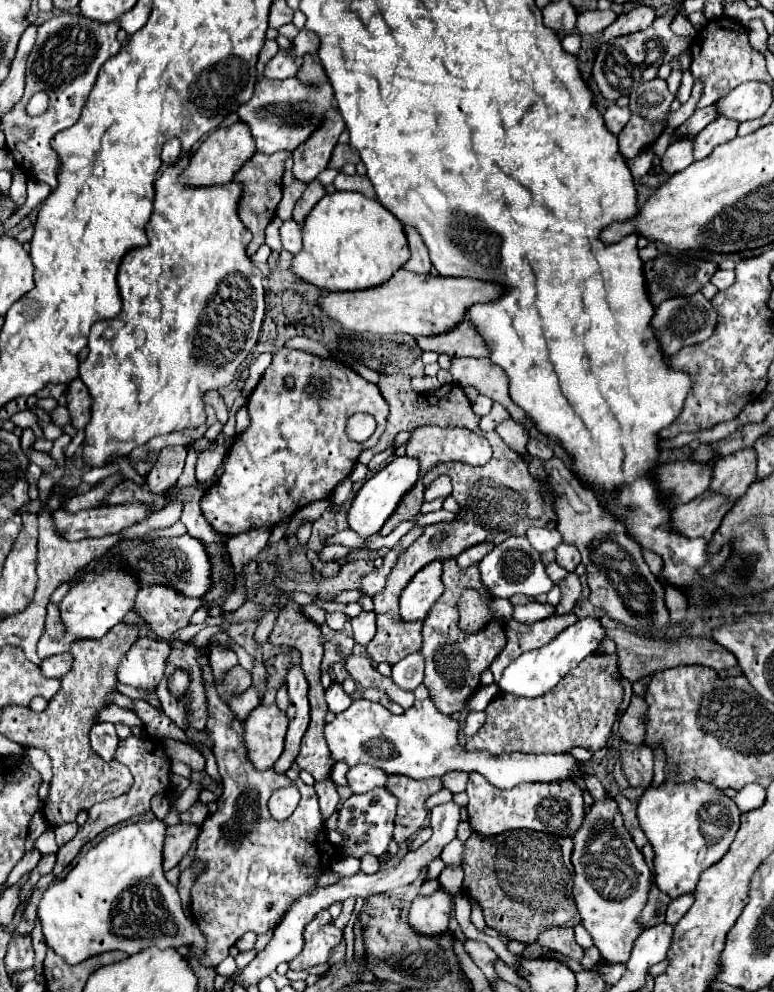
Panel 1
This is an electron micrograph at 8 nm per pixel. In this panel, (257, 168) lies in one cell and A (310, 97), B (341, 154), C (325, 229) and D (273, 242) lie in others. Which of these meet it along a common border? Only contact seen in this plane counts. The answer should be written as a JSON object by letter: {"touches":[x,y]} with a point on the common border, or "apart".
{"A":{"touches":[273,152]},"B":"apart","C":"apart","D":{"touches":[265,228]}}

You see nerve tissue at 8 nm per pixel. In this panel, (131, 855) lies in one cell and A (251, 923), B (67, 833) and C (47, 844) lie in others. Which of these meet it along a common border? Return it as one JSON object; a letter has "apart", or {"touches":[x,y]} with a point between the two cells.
{"A":{"touches":[199,932]},"B":"apart","C":"apart"}

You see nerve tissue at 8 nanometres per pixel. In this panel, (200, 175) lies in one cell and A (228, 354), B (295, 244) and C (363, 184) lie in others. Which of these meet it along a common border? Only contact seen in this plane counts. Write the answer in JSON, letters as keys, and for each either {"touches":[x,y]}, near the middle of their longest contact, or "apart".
{"A":{"touches":[197,186]},"B":"apart","C":"apart"}

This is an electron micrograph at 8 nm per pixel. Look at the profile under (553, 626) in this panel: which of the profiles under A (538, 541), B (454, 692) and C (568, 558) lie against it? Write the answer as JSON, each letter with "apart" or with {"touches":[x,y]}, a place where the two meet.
{"A":"apart","B":{"touches":[503,647]},"C":"apart"}

